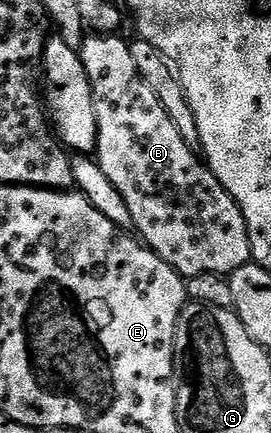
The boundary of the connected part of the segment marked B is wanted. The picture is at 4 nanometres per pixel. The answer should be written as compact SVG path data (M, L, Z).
M90 35L83 41L80 50L96 107L97 163L116 191L123 196L124 203L128 203L137 236L183 279L205 273L232 274L252 261L244 215L205 160L188 147L176 123L161 106L160 99L141 78L132 59L130 44L122 35Z

